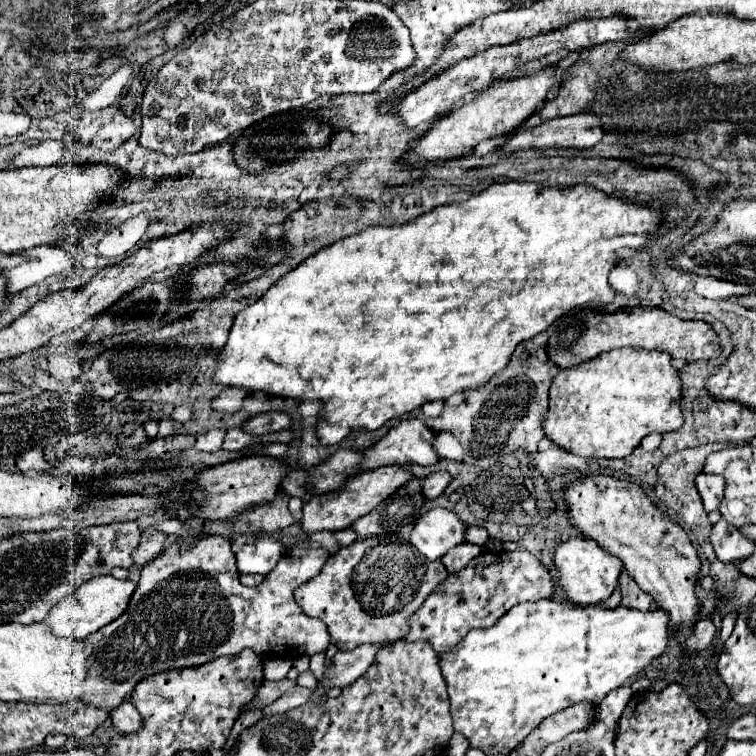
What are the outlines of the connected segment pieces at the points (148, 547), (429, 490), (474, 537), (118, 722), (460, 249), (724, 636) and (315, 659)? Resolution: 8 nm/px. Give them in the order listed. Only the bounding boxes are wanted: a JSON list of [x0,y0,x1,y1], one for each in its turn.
[[132,528,166,564],[422,472,450,500],[466,524,488,548],[110,702,140,734],[214,182,660,446],[719,612,737,645],[310,654,326,680]]

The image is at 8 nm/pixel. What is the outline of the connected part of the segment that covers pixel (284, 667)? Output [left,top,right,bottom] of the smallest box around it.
[264,658,292,680]

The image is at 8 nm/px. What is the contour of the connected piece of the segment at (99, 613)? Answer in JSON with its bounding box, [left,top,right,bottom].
[46,576,136,640]

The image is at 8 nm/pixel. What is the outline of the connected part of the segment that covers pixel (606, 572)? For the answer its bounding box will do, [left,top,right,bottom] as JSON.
[554,538,622,606]

